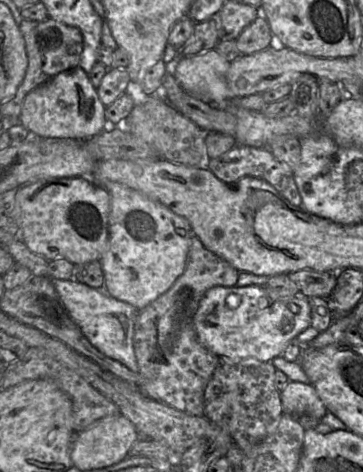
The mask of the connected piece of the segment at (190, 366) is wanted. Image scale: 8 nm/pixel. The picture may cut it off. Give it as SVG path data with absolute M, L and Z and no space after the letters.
M195 235L192 237L186 268L175 283L161 296L136 316L133 347L138 372L143 377L143 385L137 388L144 396L162 402L191 416L204 416L204 392L221 359L210 352L198 340L194 317L206 292L216 286L235 287L239 271L214 252L208 250Z

